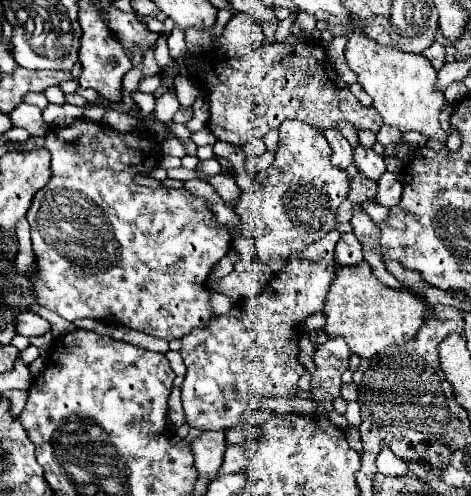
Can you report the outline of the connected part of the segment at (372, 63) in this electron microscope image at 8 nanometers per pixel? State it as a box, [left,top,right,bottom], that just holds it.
[344,31,446,143]

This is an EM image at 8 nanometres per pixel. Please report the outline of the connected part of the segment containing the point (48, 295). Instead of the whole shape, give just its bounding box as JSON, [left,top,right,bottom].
[10,119,232,341]

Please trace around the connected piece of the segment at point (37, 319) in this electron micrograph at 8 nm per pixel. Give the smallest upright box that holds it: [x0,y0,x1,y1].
[16,313,52,337]

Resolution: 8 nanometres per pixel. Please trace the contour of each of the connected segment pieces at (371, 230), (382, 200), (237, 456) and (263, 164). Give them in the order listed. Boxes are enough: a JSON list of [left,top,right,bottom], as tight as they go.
[[350,207,402,287],[378,173,402,207],[218,445,248,475],[244,151,274,175]]

